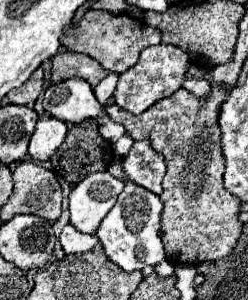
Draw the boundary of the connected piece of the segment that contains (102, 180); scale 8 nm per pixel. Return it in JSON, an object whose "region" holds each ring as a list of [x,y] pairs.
{"region":[[[109,171],[93,173],[79,181],[69,195],[71,223],[81,233],[95,233],[123,187],[125,183],[115,179]]]}

